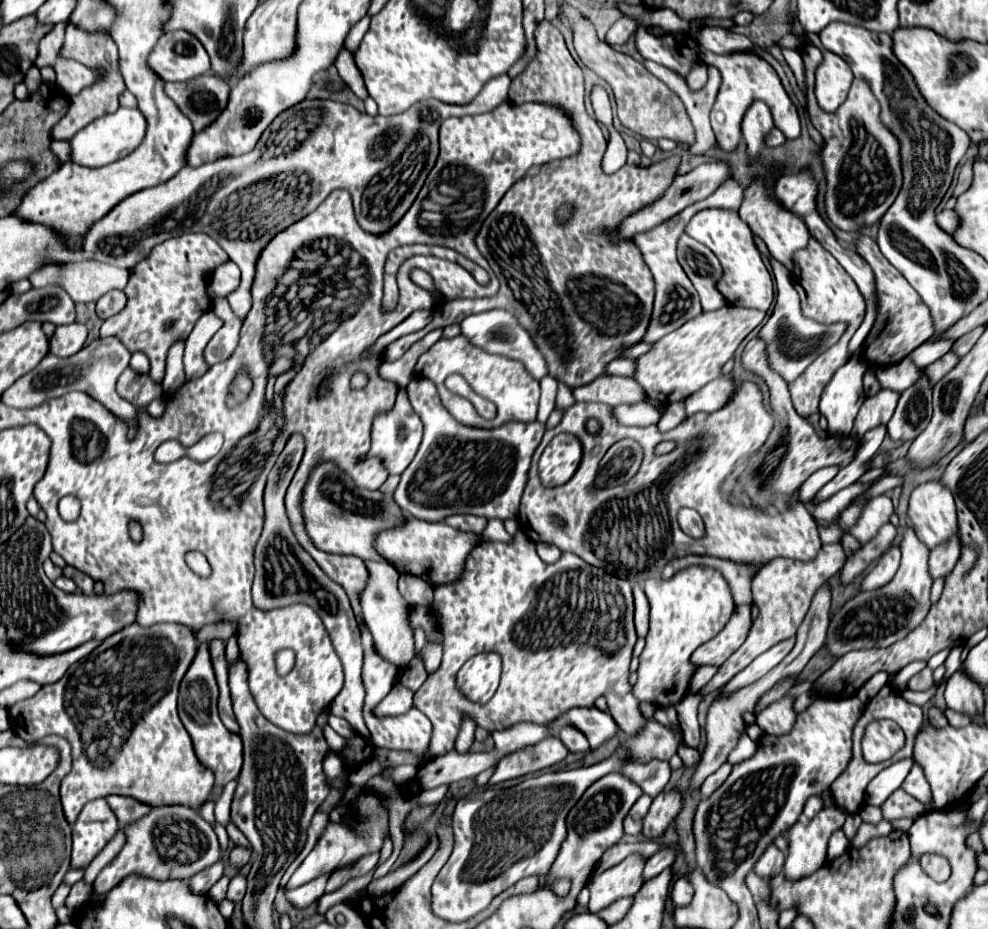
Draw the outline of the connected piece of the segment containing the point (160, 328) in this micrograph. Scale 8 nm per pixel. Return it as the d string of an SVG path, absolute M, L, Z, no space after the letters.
M183 234L157 244L129 276L125 286L125 308L103 322L101 336L117 336L129 352L145 352L151 360L149 376L161 384L165 356L173 340L187 338L197 318L205 314L211 300L205 294L209 274L227 260L225 250L207 234Z

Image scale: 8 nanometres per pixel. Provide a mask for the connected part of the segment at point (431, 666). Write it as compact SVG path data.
M427 642L425 648L421 650L421 656L425 660L425 668L427 668L429 674L433 674L433 672L439 670L439 666L441 666L441 646L439 644Z

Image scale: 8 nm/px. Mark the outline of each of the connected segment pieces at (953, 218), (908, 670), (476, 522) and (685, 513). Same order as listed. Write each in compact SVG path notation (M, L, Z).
M941 210L937 212L936 222L945 232L952 234L959 226L959 218L953 210Z
M914 661L908 664L895 675L895 678L891 683L892 687L900 690L901 692L905 691L907 689L907 682L909 679L926 666L926 661Z
M449 516L445 522L463 532L483 532L487 526L487 520L481 516Z
M681 508L679 510L679 526L683 528L683 532L691 538L703 538L703 532L705 532L705 524L701 520L701 516L695 512L695 510L689 510L689 508Z

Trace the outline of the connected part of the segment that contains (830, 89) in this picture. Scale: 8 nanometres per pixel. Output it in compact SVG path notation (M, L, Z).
M823 50L823 64L817 68L817 84L815 84L815 94L823 98L835 98L837 106L845 100L849 86L853 82L853 72L849 66L839 58L833 56L831 52Z

